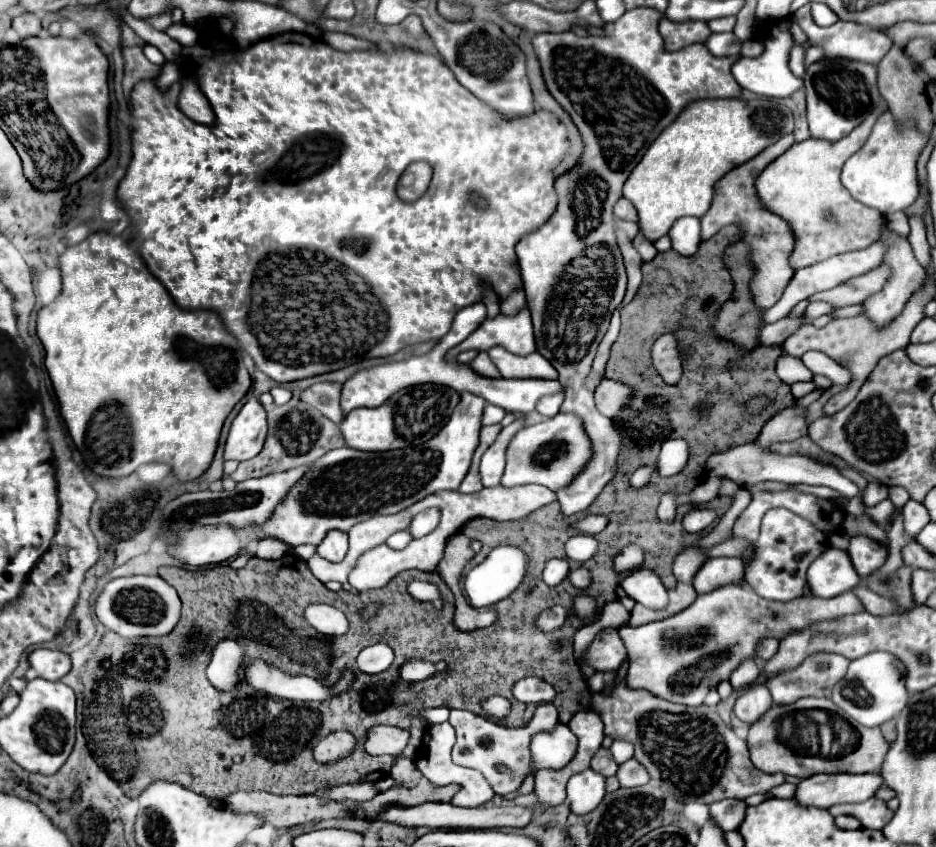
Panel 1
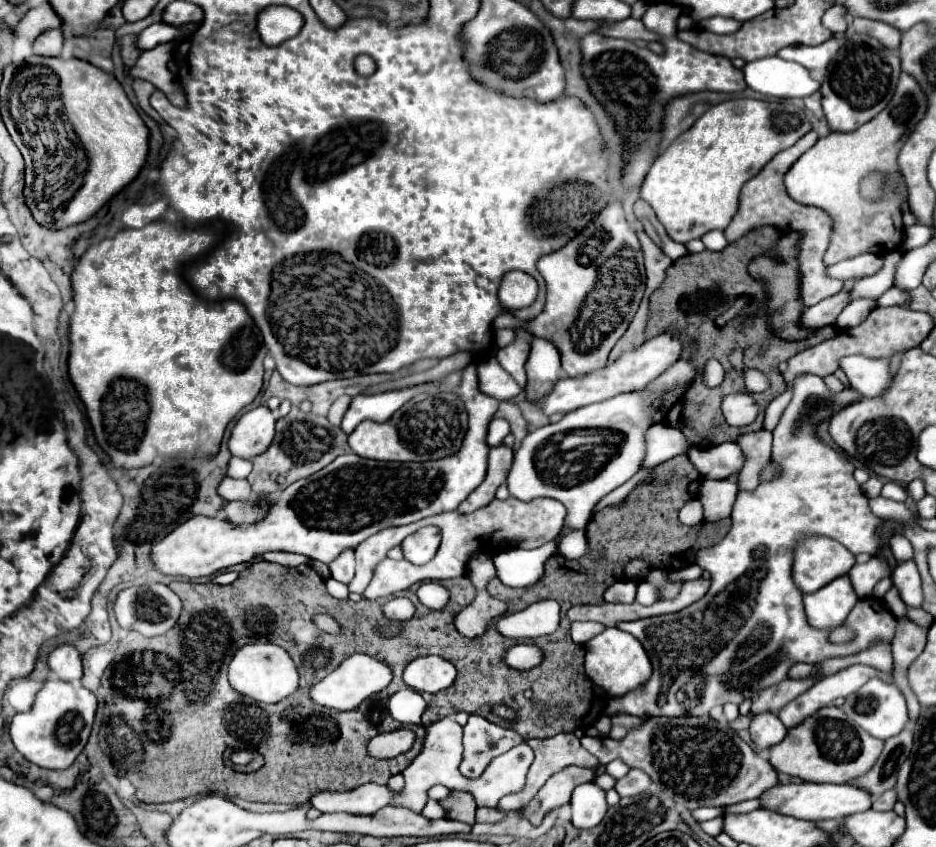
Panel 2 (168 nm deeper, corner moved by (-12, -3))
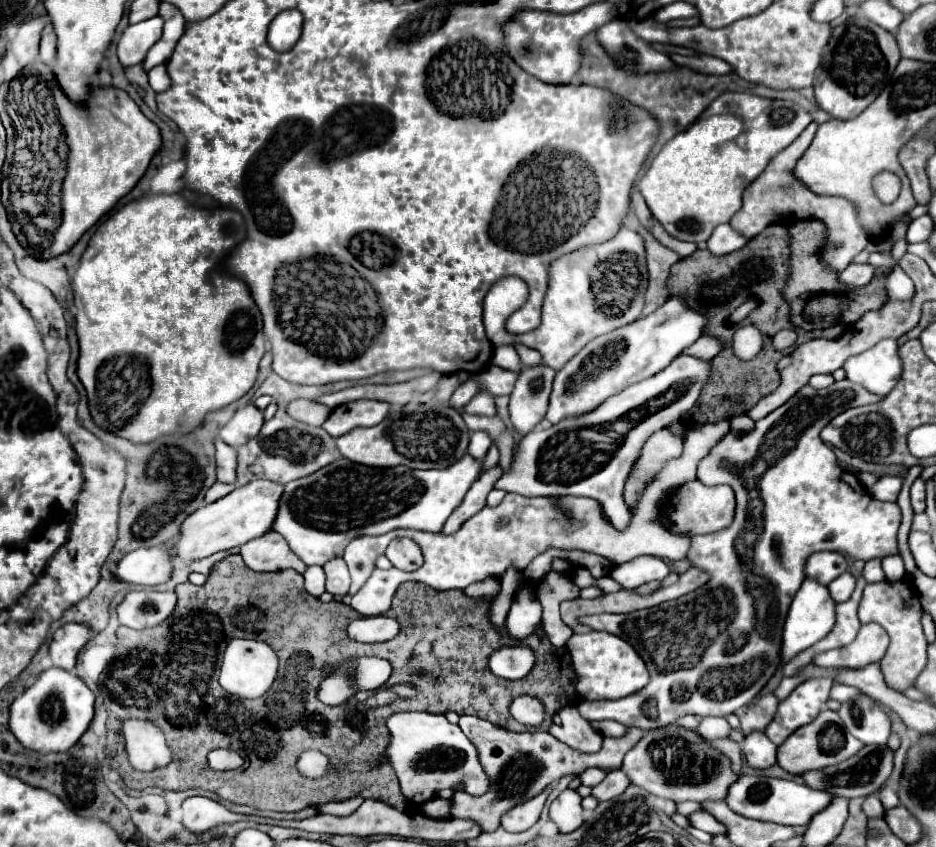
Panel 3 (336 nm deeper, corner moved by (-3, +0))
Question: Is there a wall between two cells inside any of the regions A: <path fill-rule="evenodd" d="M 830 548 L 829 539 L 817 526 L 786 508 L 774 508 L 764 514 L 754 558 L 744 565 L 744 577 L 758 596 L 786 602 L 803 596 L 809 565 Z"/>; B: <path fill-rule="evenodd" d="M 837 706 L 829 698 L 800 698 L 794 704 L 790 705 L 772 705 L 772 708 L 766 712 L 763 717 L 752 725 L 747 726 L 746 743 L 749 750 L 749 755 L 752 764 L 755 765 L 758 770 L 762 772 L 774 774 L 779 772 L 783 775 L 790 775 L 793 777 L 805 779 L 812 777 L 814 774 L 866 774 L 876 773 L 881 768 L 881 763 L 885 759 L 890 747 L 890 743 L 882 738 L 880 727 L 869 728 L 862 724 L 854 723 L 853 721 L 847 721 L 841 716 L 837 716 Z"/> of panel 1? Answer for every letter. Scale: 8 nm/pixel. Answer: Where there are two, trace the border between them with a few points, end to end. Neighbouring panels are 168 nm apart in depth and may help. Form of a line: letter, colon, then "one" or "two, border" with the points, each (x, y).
A: one
B: one

